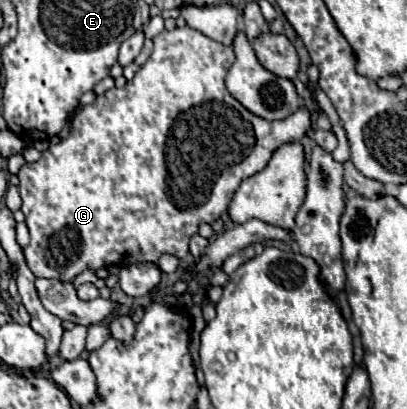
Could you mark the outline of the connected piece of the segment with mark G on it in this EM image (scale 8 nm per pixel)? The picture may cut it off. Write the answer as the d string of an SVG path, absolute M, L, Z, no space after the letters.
M177 27L173 31L161 31L153 41L155 41L155 49L153 49L151 57L147 59L145 65L139 67L135 77L125 87L121 87L121 89L113 87L107 93L99 95L95 99L95 103L85 105L79 111L79 115L73 119L71 135L67 139L51 145L47 151L43 151L39 161L25 163L21 167L21 171L17 173L17 177L19 177L17 189L19 189L21 201L23 201L21 211L25 215L25 223L27 223L29 235L31 235L31 243L25 249L25 259L27 259L27 267L33 271L35 277L73 281L85 269L97 271L97 269L109 267L109 265L125 267L125 265L131 265L131 263L147 263L147 261L157 263L163 253L175 255L179 259L187 257L189 237L199 231L201 223L211 225L215 219L219 219L221 215L227 213L227 205L229 205L235 189L243 181L243 177L251 177L257 171L261 171L267 165L267 161L271 159L271 153L279 145L283 145L287 141L299 141L307 133L311 123L317 119L317 113L313 111L313 107L303 107L303 105L293 115L279 119L279 121L267 121L267 119L247 111L235 97L231 97L231 93L225 87L225 75L235 61L233 49L205 37L203 33L199 33L191 27Z

